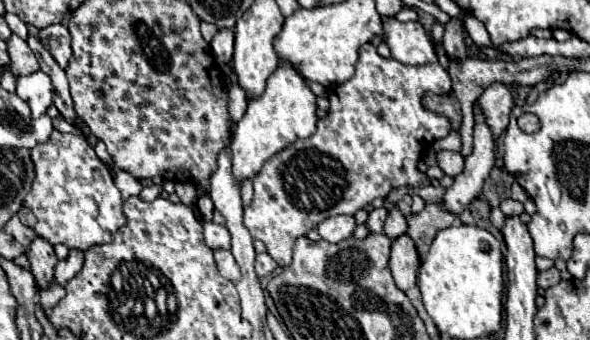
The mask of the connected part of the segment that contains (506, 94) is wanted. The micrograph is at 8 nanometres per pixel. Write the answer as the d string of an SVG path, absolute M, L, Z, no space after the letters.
M491 83L479 97L479 105L483 113L487 115L487 125L493 129L495 137L499 137L507 129L511 109L515 107L513 89L515 85Z

